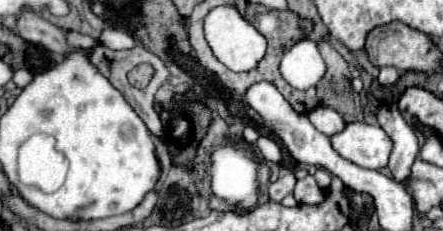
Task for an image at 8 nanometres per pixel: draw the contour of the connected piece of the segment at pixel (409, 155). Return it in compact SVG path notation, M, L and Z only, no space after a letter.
M379 106L377 120L379 120L379 126L393 140L393 152L389 156L387 166L393 178L403 184L409 178L409 168L419 152L417 136L411 130L411 126L405 122L405 118L401 116L397 106Z

